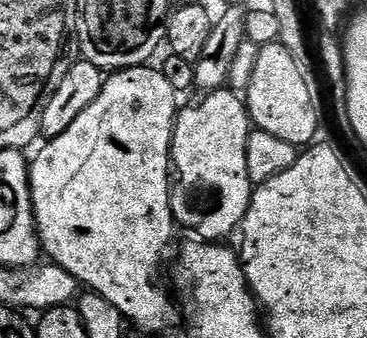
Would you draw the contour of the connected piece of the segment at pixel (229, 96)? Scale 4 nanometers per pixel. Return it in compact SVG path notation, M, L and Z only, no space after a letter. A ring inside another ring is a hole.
M222 88L206 93L199 104L185 107L178 113L177 122L173 129L172 148L170 150L170 161L177 179L170 191L170 202L172 204L172 214L174 221L181 225L195 230L202 241L210 244L217 244L223 241L227 236L236 233L242 220L245 219L247 208L250 207L250 200L253 197L254 185L247 176L247 140L251 123L249 121L249 112L245 107L244 99L229 88ZM197 187L209 188L211 191L219 194L218 203L215 209L203 213L195 210L190 202L191 188Z

